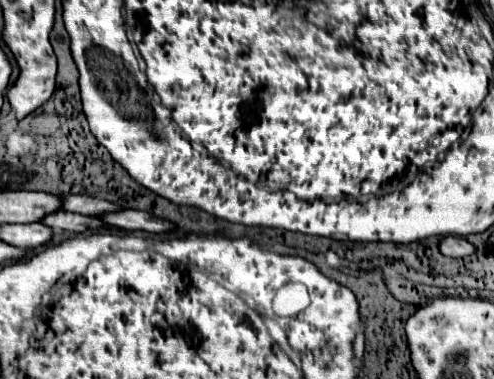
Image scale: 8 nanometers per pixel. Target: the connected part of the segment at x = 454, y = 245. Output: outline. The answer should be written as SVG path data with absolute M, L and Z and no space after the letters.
M445 237L439 245L441 253L447 257L467 257L473 255L477 249L463 237Z

